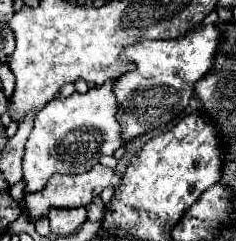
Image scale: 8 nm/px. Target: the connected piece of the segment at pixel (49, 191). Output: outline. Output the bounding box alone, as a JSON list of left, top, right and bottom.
[25,164,121,222]

